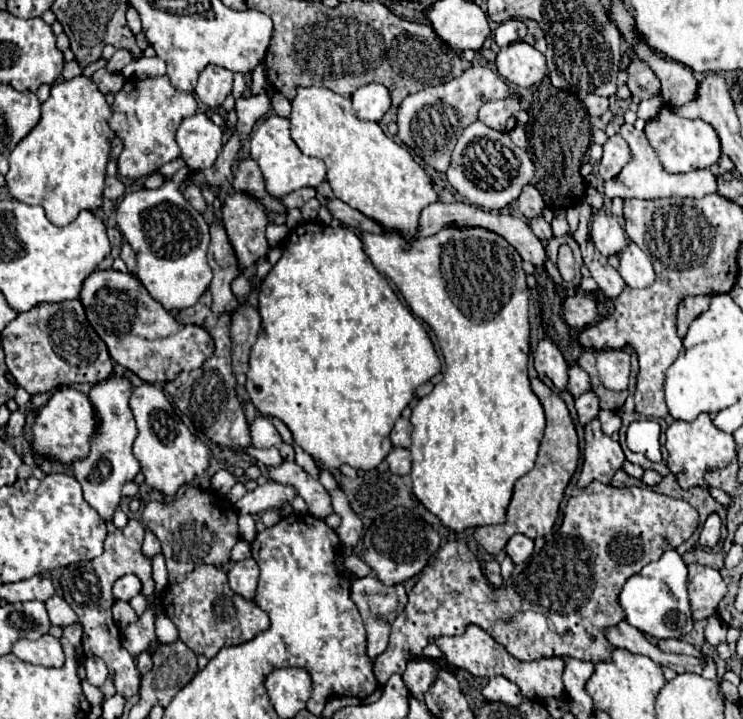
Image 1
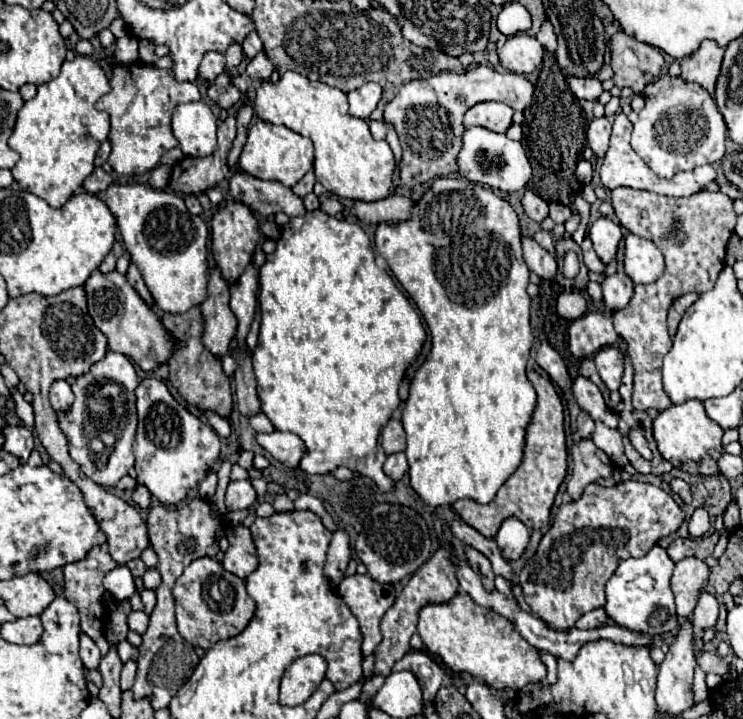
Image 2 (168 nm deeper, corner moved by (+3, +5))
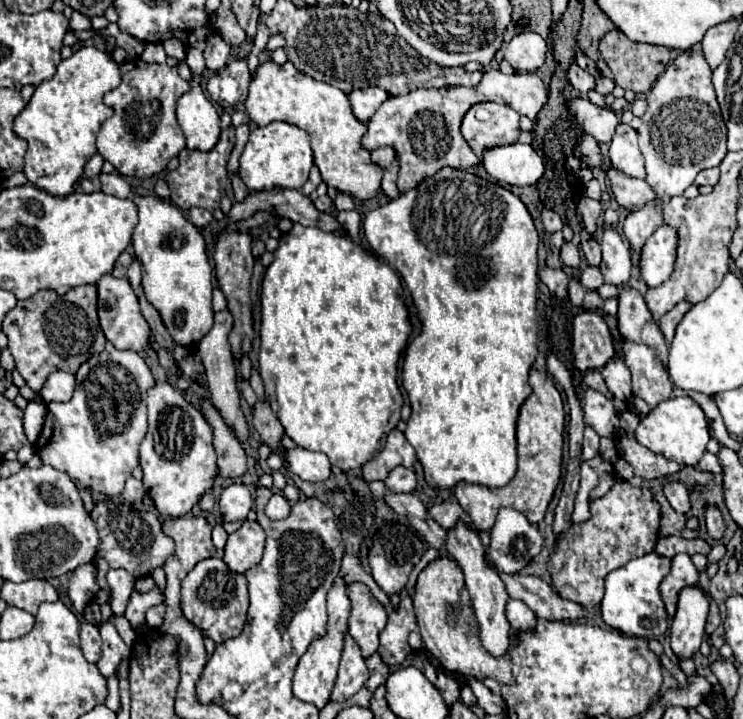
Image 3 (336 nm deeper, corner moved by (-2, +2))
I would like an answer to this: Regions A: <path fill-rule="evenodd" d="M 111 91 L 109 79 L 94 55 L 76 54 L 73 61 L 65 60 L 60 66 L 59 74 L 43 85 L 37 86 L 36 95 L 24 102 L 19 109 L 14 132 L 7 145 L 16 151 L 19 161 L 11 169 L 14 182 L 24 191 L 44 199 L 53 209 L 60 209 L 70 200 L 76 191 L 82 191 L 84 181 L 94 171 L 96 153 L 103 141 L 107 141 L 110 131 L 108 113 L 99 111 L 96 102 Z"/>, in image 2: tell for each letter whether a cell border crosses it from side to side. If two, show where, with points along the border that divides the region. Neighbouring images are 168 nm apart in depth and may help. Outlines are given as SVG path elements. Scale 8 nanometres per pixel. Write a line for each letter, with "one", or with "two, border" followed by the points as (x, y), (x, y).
A: one

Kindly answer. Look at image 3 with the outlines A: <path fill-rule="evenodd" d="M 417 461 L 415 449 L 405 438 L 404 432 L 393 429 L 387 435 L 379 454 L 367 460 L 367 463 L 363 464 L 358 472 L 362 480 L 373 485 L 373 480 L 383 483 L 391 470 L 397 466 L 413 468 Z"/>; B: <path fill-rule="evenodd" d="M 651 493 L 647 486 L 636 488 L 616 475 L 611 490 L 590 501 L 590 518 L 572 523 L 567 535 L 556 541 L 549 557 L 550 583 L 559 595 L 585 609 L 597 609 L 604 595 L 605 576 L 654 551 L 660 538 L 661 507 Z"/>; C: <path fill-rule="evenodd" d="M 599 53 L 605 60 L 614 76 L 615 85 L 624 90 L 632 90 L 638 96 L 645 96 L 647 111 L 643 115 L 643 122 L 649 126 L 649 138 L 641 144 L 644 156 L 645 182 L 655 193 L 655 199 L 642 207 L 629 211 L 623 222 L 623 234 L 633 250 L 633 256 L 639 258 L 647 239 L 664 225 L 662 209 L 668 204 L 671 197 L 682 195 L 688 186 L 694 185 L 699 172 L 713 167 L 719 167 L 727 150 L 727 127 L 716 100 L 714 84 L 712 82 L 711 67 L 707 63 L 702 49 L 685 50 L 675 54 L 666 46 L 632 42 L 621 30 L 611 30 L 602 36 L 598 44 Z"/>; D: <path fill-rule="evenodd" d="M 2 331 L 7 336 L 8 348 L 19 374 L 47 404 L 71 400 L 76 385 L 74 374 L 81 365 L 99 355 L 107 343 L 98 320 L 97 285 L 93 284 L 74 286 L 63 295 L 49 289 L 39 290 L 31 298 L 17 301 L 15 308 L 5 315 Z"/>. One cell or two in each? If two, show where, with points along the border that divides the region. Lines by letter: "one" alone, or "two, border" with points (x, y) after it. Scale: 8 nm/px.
A: one
B: one
C: two, border (673, 55), (659, 75), (645, 95)
D: two, border (73, 374), (63, 370), (53, 371), (46, 378), (38, 392)

